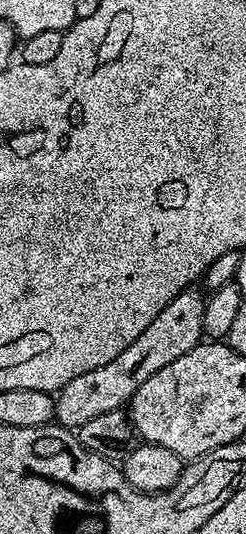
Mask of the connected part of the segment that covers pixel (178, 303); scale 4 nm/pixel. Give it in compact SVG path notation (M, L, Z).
M190 288L175 295L171 304L167 304L167 308L163 308L163 312L159 312L159 316L155 316L155 320L151 320L151 324L147 324L147 328L143 328L143 332L139 332L139 336L135 336L135 340L131 340L119 356L115 356L115 360L107 360L107 364L75 376L75 380L56 391L53 400L56 425L76 428L87 424L87 420L95 416L103 416L103 412L122 409L133 398L143 380L155 376L159 368L167 368L167 364L179 360L179 356L187 356L191 348L198 346L205 332L203 308L206 300L206 295L198 290Z

